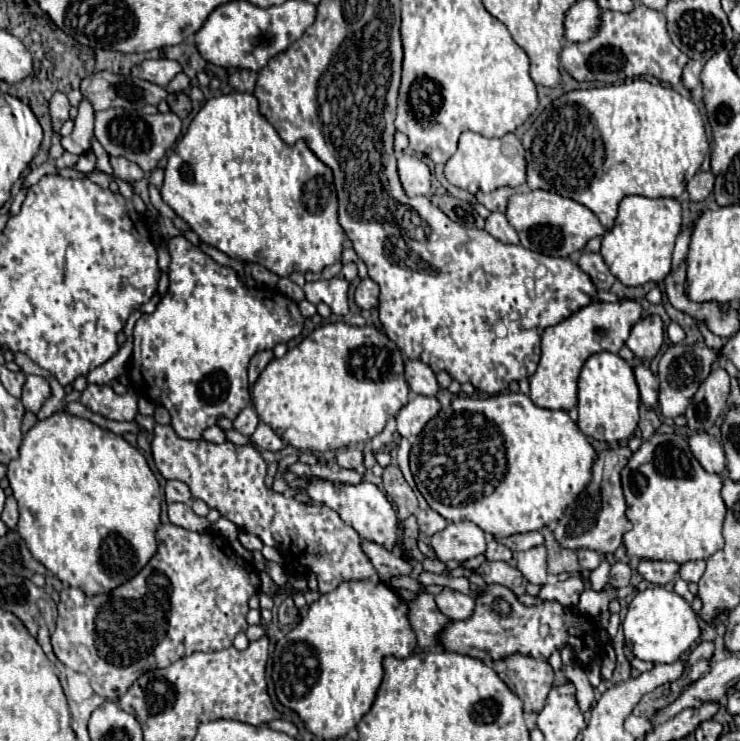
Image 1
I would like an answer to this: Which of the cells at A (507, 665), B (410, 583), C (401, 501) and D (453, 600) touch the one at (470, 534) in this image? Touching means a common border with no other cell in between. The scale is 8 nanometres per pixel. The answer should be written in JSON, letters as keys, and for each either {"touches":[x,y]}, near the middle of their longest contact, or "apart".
{"A":"apart","B":"apart","C":"apart","D":"apart"}

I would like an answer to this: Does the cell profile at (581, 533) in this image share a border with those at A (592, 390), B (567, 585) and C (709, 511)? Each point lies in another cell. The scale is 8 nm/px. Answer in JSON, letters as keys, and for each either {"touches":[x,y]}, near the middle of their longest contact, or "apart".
{"A":{"touches":[616,443]},"B":"apart","C":{"touches":[624,500]}}

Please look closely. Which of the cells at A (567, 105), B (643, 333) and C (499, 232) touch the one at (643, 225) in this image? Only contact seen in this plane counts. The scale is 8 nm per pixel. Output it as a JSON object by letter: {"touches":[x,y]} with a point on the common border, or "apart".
{"A":{"touches":[640,195]},"B":"apart","C":"apart"}

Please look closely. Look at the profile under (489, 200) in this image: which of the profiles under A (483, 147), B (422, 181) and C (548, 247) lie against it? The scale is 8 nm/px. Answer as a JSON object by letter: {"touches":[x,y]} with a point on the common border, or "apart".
{"A":{"touches":[494,189]},"B":"apart","C":{"touches":[507,200]}}

